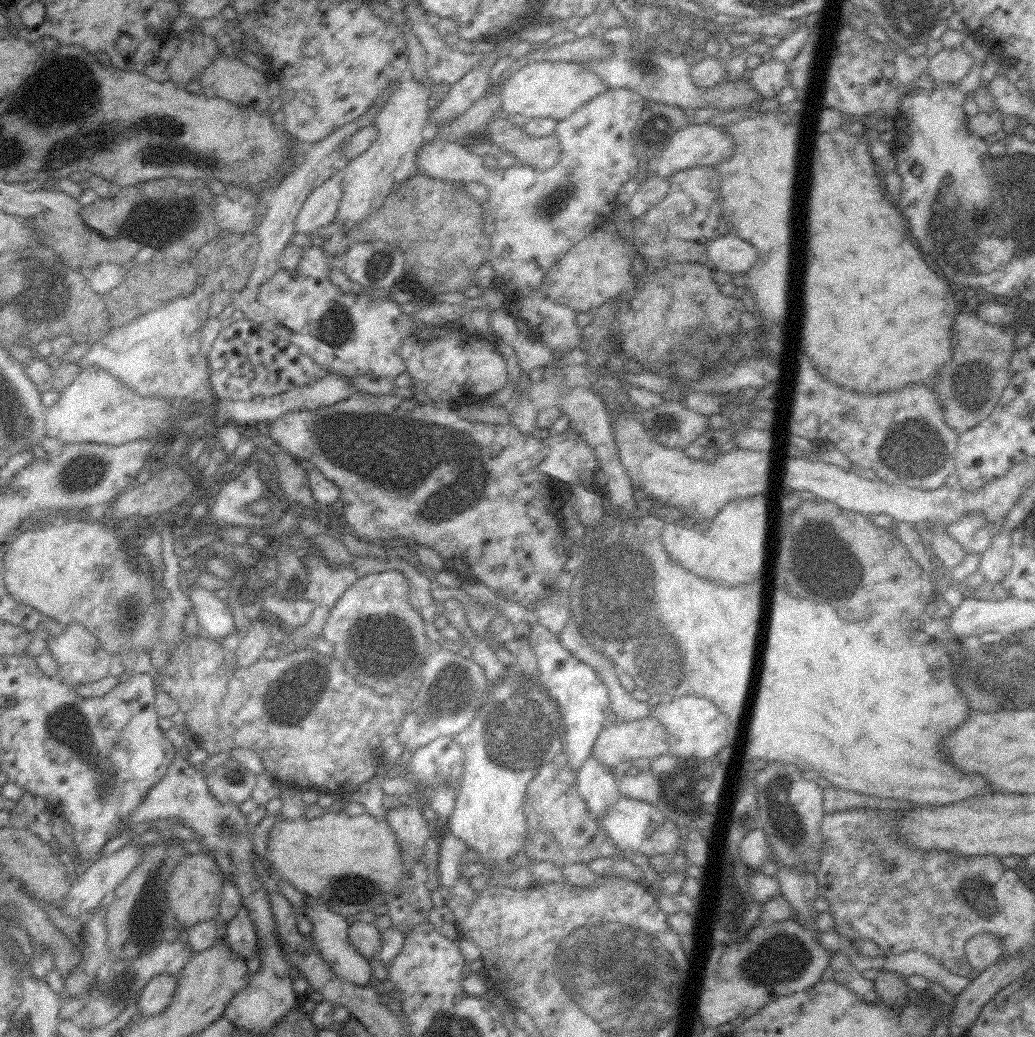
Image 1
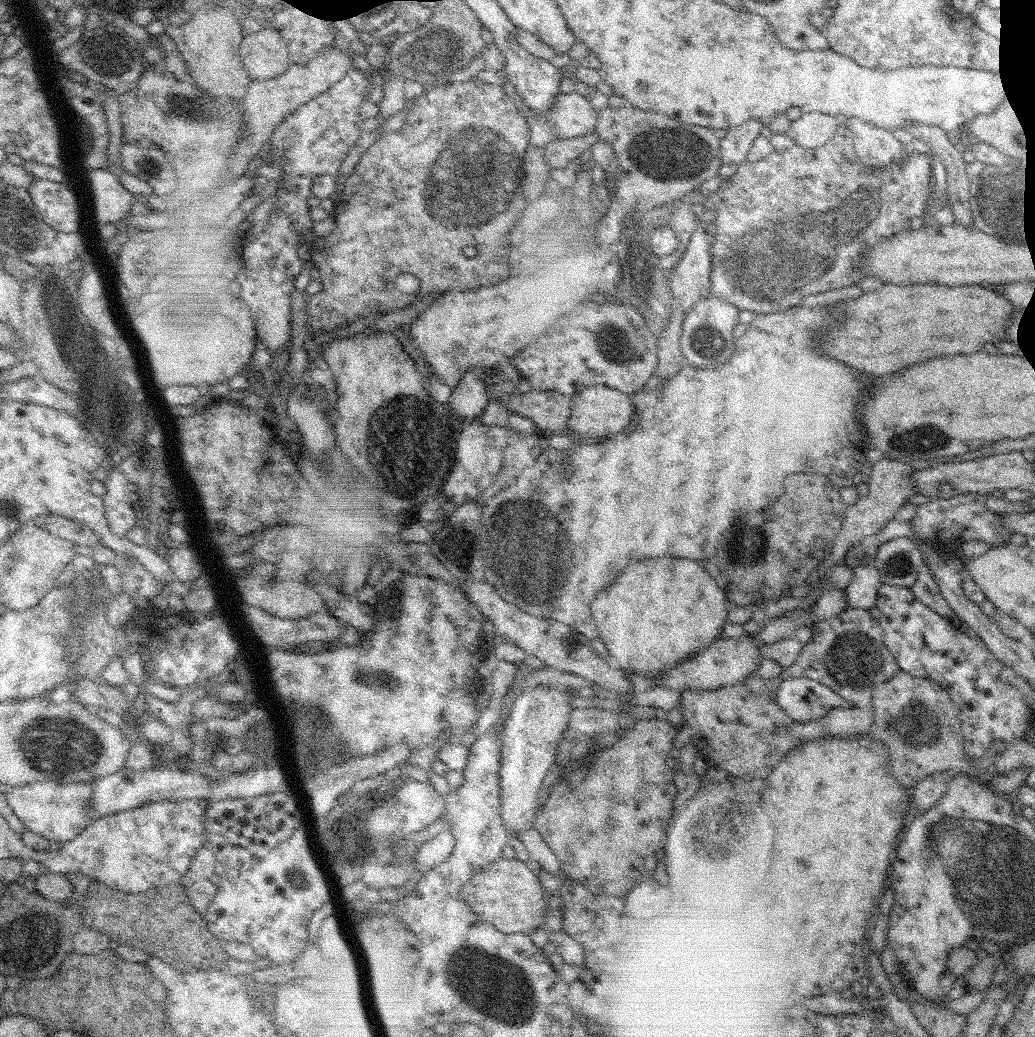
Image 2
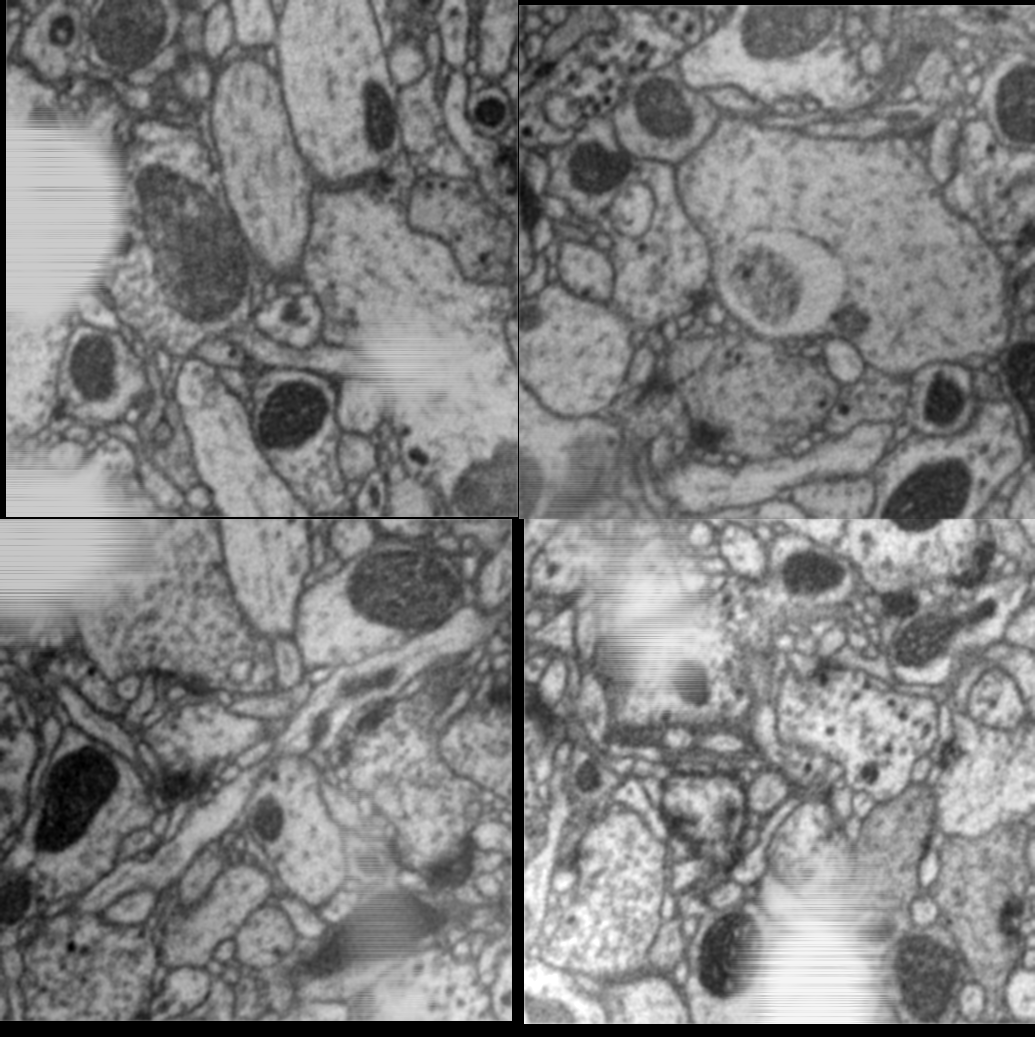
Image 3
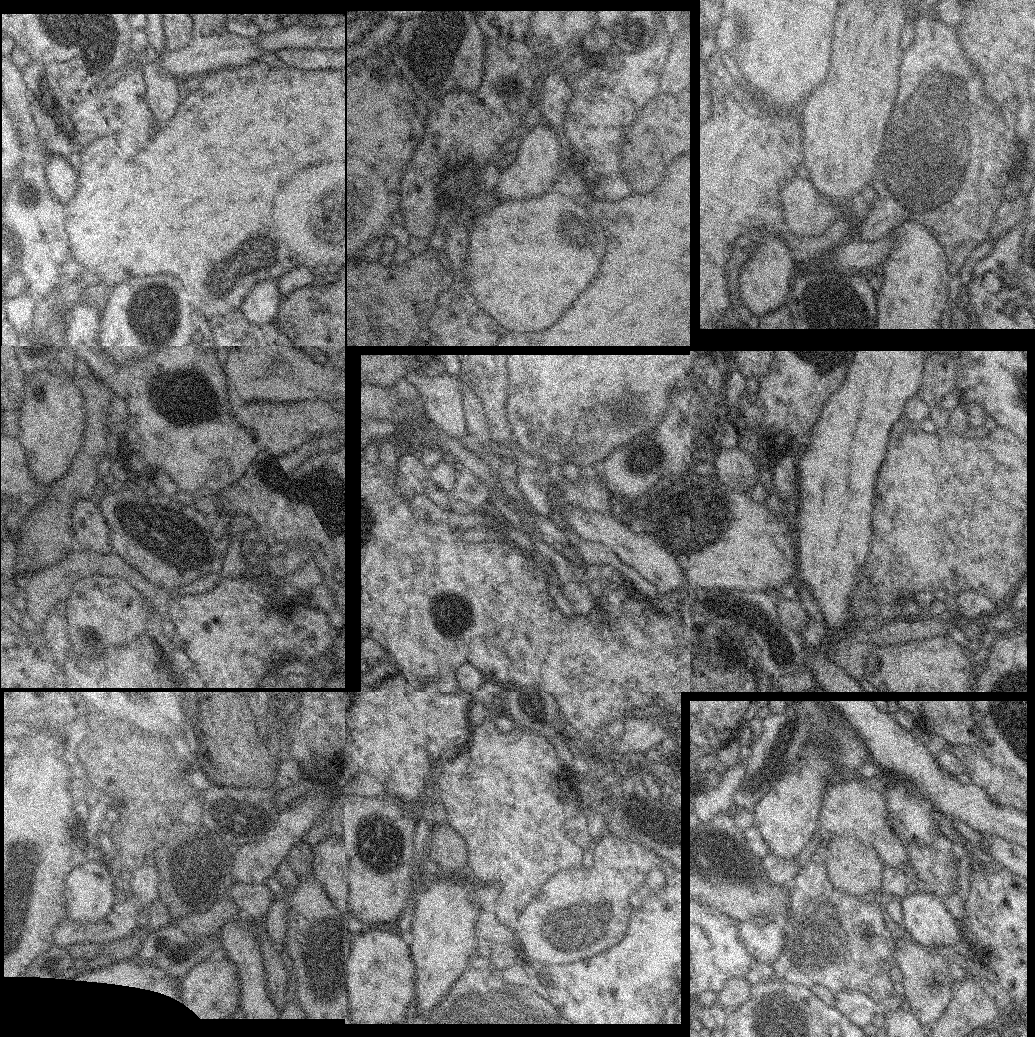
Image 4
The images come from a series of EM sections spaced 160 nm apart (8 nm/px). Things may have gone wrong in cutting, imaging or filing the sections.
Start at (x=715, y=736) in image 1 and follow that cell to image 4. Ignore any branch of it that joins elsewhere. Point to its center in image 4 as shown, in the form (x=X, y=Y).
(x=763, y=283)

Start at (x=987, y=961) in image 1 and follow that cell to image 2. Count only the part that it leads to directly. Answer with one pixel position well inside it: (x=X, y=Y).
(x=876, y=147)

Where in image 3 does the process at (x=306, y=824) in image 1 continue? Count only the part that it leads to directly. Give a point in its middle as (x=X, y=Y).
(x=287, y=816)

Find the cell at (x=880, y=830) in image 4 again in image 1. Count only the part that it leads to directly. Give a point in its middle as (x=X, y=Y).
(x=211, y=977)

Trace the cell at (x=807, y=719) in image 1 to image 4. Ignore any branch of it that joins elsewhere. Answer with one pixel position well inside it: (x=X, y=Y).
(x=572, y=396)

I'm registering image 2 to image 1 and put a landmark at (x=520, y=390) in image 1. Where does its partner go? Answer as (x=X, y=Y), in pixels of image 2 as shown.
(x=434, y=790)

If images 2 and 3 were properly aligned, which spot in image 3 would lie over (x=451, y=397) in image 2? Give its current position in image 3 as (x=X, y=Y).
(x=336, y=551)

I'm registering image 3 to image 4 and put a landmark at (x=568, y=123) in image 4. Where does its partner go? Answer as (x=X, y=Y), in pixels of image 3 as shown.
(x=543, y=205)

